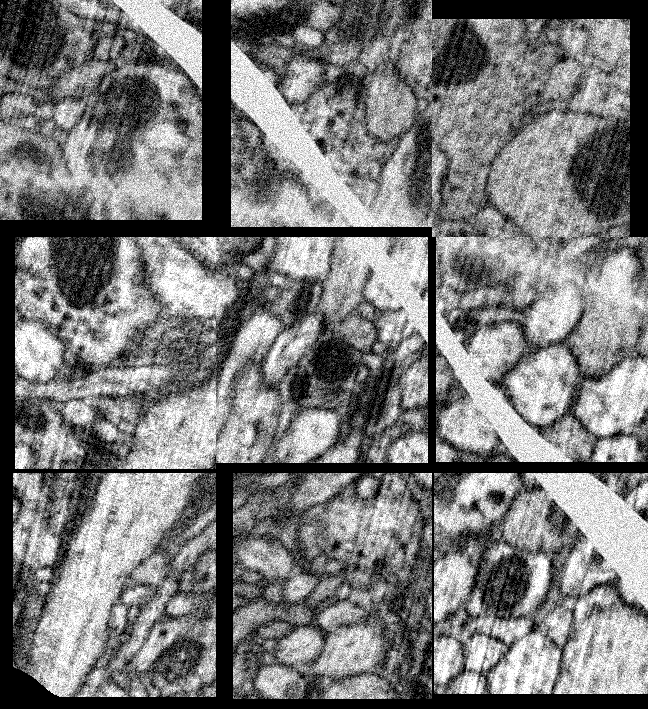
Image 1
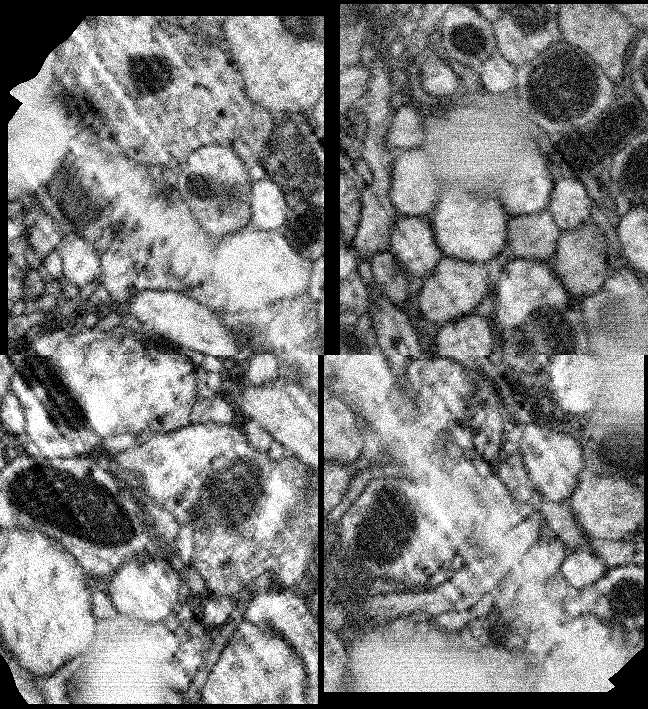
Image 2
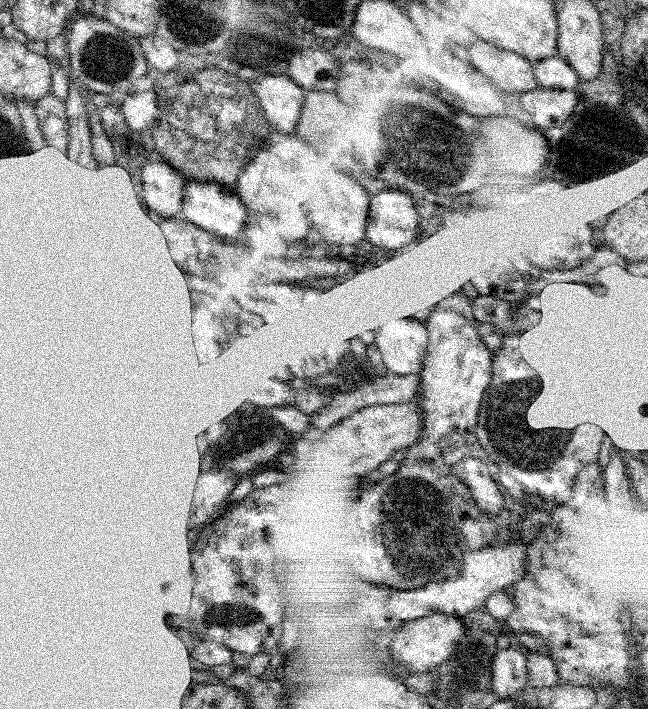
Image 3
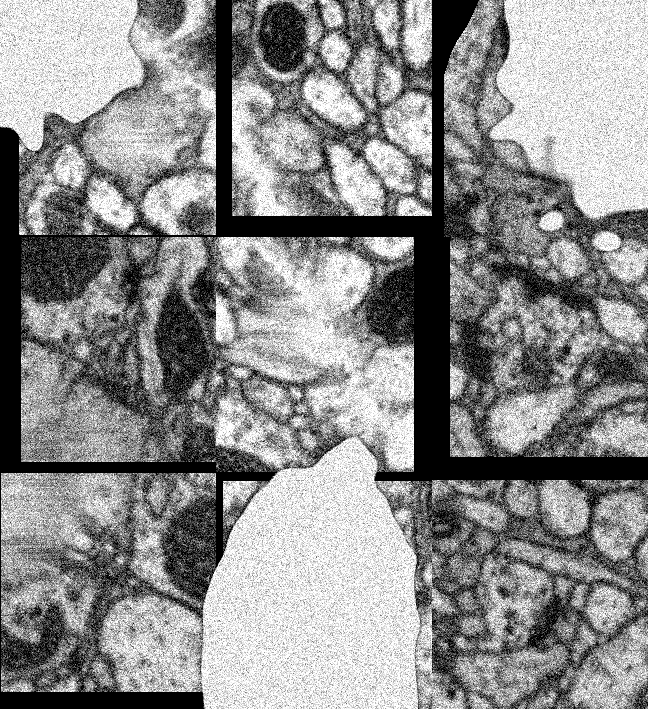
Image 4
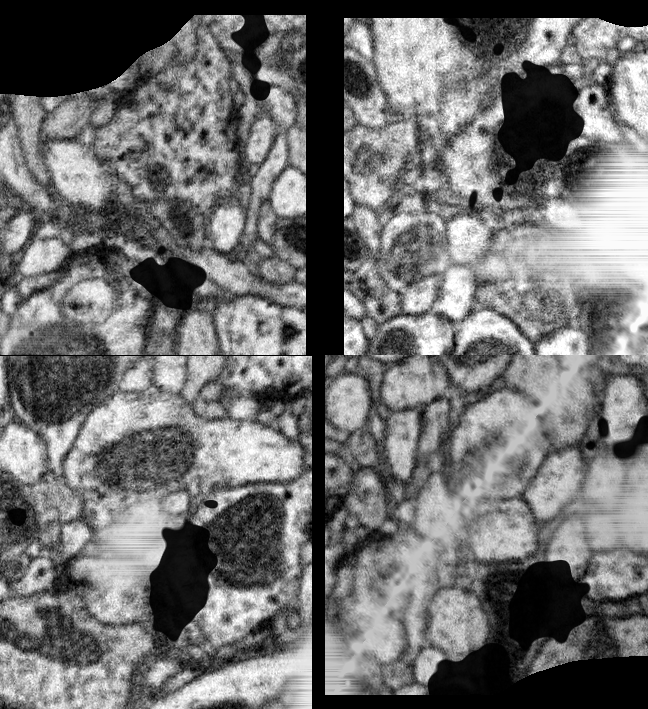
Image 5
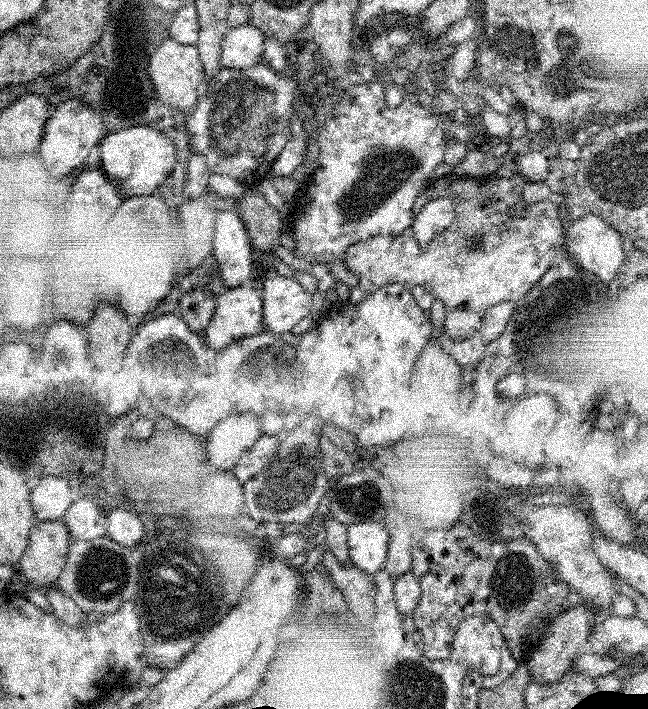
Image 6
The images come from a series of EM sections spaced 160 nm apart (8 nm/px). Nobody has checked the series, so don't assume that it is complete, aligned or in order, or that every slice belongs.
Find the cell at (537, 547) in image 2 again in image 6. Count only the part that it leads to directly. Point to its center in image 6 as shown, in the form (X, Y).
(242, 46)

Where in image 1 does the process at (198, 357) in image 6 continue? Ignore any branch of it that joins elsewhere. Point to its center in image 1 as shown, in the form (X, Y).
(542, 386)

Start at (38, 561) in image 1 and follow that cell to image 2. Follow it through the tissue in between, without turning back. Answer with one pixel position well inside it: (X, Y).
(260, 675)

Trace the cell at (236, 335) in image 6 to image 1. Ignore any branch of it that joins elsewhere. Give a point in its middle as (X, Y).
(468, 423)

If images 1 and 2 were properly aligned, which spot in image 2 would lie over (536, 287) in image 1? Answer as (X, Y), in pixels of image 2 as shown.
(387, 167)

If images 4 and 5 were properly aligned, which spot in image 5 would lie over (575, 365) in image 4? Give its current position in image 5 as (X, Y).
(178, 211)

